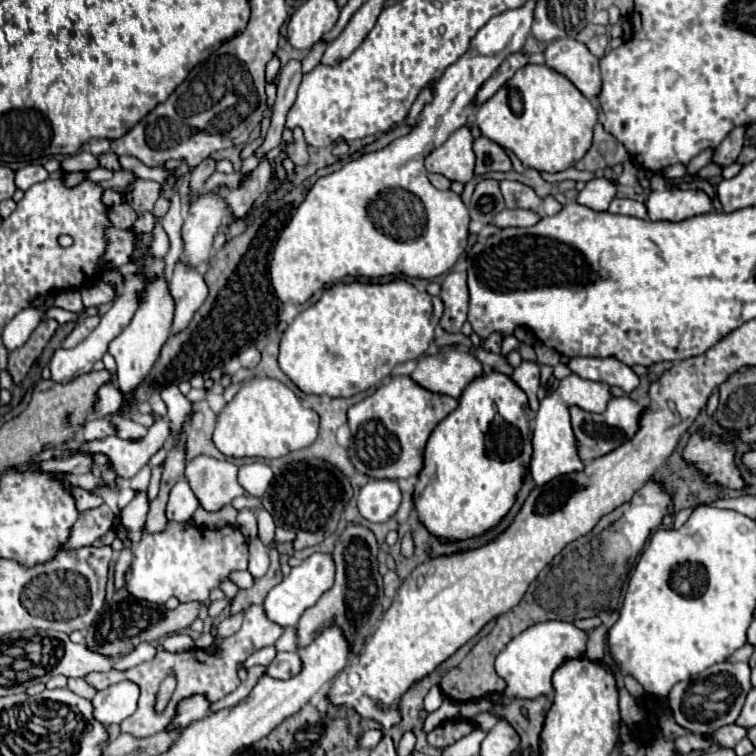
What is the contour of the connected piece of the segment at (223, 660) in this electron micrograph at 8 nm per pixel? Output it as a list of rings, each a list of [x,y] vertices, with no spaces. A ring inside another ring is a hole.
[[[250,606],[244,612],[242,628],[234,636],[230,636],[222,642],[222,652],[220,654],[210,654],[210,652],[204,652],[204,650],[188,650],[188,652],[180,652],[180,654],[170,654],[166,650],[160,650],[154,656],[154,660],[144,662],[136,668],[130,668],[126,672],[118,672],[118,670],[110,670],[110,672],[102,672],[102,674],[92,672],[92,674],[86,676],[86,680],[94,688],[108,688],[110,684],[122,682],[126,678],[136,682],[142,690],[140,700],[138,700],[138,710],[122,722],[122,732],[128,732],[128,734],[134,734],[134,736],[152,736],[152,734],[158,734],[158,732],[166,730],[168,720],[172,720],[172,712],[176,712],[176,704],[180,704],[180,700],[184,700],[184,696],[200,694],[200,696],[208,696],[208,700],[212,700],[212,702],[216,702],[216,700],[224,698],[226,694],[234,692],[240,684],[240,678],[236,678],[236,668],[240,666],[240,662],[244,662],[248,658],[248,654],[252,654],[252,652],[256,652],[264,646],[272,646],[282,634],[284,634],[284,628],[280,628],[280,624],[272,624],[272,620],[268,620],[268,616],[264,616],[262,606]],[[170,674],[176,676],[176,682],[178,682],[176,692],[174,692],[166,712],[158,716],[154,712],[156,692],[158,692],[160,682]]]

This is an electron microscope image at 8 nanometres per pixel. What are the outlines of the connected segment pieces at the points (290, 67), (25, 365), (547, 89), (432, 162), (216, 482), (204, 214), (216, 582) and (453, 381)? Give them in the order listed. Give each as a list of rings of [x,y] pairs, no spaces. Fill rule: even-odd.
[[[290,60],[280,76],[278,76],[278,82],[276,82],[276,88],[278,88],[278,96],[276,96],[276,102],[272,106],[272,122],[270,122],[270,128],[268,128],[268,134],[264,138],[264,144],[256,150],[260,156],[278,146],[282,142],[282,130],[284,130],[284,124],[286,124],[286,114],[288,110],[294,106],[294,100],[296,100],[296,90],[300,86],[300,80],[302,80],[302,70],[300,70],[300,62],[296,60]]]
[[[44,320],[44,322],[40,322],[36,326],[36,330],[30,334],[28,342],[8,354],[8,372],[10,372],[12,380],[14,380],[14,384],[20,384],[26,378],[28,370],[40,358],[44,346],[48,344],[48,340],[52,338],[52,334],[54,334],[56,328],[58,328],[56,320]]]
[[[526,64],[520,68],[490,100],[486,100],[476,112],[476,124],[482,136],[500,144],[506,150],[512,150],[518,160],[532,170],[538,172],[562,172],[566,168],[576,166],[576,160],[584,158],[584,152],[592,146],[592,128],[598,122],[598,112],[590,104],[588,98],[580,94],[580,90],[562,74],[548,66]]]
[[[468,126],[458,128],[450,138],[426,158],[426,170],[446,176],[452,182],[466,184],[474,176],[474,152],[472,134]]]
[[[200,454],[186,462],[184,478],[188,480],[200,506],[208,512],[216,512],[244,494],[244,488],[236,480],[238,468],[228,460],[216,460]]]
[[[216,190],[216,192],[204,192],[204,196],[196,196],[196,200],[192,200],[186,220],[184,220],[184,228],[182,228],[182,238],[184,238],[184,254],[182,260],[188,266],[198,266],[202,260],[208,258],[210,250],[212,250],[212,242],[214,242],[214,234],[218,232],[218,228],[222,226],[224,216],[228,214],[228,204],[224,204],[226,200],[226,190]]]
[[[168,522],[166,530],[160,534],[144,534],[134,546],[132,570],[128,576],[128,590],[136,598],[148,602],[166,604],[168,598],[178,598],[180,602],[200,602],[210,604],[210,592],[218,588],[236,570],[248,568],[248,544],[244,534],[236,526],[224,528],[196,528],[186,524]]]
[[[442,350],[438,356],[424,356],[410,374],[422,388],[460,398],[464,388],[484,374],[482,364],[466,350]]]

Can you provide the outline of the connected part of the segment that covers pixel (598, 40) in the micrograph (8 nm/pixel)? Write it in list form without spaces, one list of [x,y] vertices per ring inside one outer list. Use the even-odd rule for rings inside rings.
[[[594,36],[592,40],[588,40],[588,50],[596,56],[596,58],[602,58],[606,48],[608,48],[608,38],[606,36]]]

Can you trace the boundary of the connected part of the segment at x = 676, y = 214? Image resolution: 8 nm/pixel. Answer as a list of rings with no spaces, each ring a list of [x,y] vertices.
[[[656,172],[650,181],[651,193],[646,200],[650,220],[682,222],[712,210],[710,198],[714,199],[715,190],[708,181],[696,178],[683,180],[669,186],[683,190],[669,190],[665,181],[658,182],[658,175],[662,174]]]

